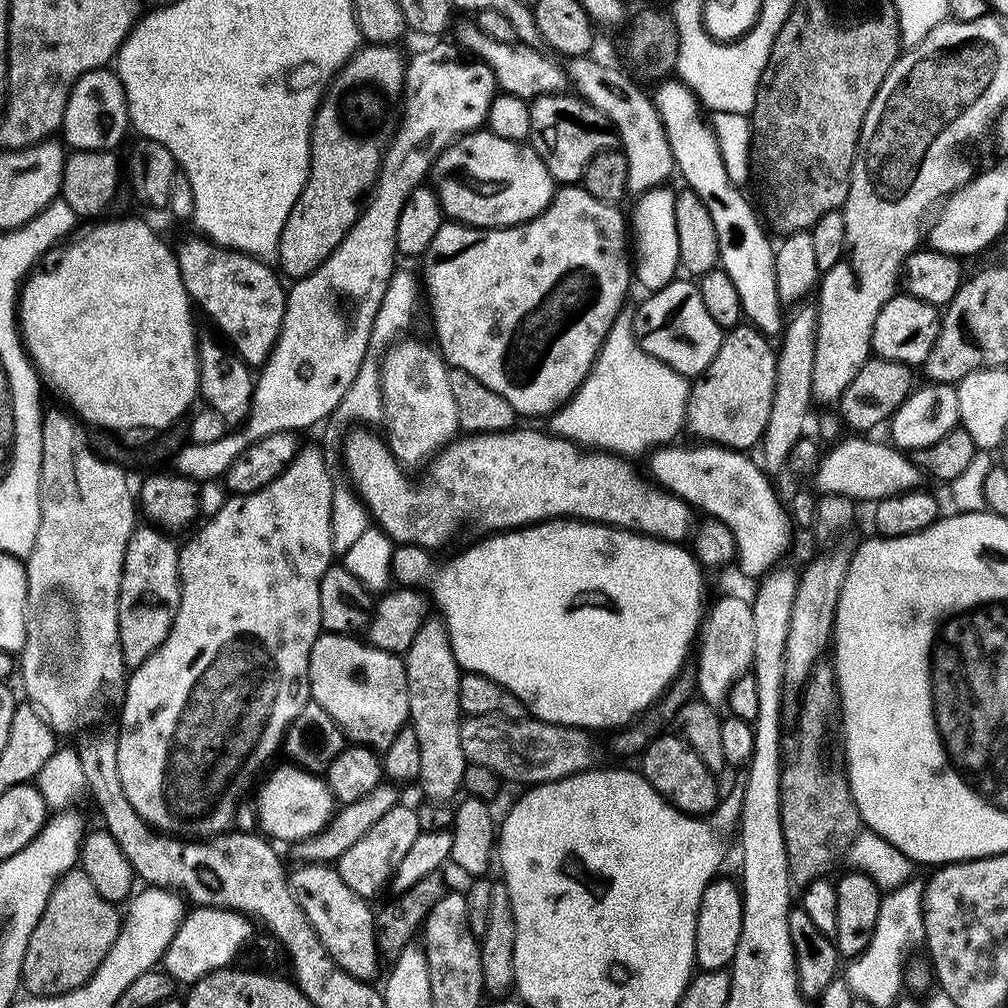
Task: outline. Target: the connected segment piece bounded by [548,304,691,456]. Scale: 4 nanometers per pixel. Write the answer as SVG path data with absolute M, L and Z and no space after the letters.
M626 304L607 332L582 386L549 419L549 431L586 448L614 454L647 453L671 443L687 421L691 383L680 372L646 354L633 330L635 307Z

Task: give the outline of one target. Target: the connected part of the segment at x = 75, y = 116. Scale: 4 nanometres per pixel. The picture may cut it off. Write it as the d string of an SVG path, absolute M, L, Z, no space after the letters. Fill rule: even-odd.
M102 67L79 76L66 102L63 143L77 152L116 150L127 132L130 132L128 103L122 82L115 71Z

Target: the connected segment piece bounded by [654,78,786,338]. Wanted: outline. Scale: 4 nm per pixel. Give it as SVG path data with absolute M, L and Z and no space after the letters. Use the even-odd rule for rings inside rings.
M676 78L657 84L660 85L654 91L654 103L670 142L672 163L678 176L680 172L688 183L687 191L698 194L706 210L710 210L718 234L719 267L730 274L730 282L737 287L747 323L769 338L779 337L785 330L786 312L778 298L778 278L774 278L774 240L764 233L751 202L736 189L737 181L728 172L713 125L704 121L706 112L695 93Z

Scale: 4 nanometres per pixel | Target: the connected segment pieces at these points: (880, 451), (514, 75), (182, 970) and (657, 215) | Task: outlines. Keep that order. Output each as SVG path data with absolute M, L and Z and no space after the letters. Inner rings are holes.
M852 434L849 437L849 440L841 439L833 443L829 447L833 448L829 450L828 457L826 452L819 461L820 472L828 479L829 493L843 496L853 502L875 502L899 492L911 492L923 485L920 483L926 480L926 476L921 465L915 459L907 460L904 457L907 455L901 449L888 442L879 444L876 440L868 440L872 438L865 438L860 434Z
M473 21L462 23L457 32L455 41L475 59L490 66L495 74L497 87L507 95L520 99L533 100L539 96L559 95L565 93L570 86L567 69L554 62L544 54L540 54L537 47L523 44L520 41L514 43L497 42L478 30Z
M193 907L185 915L164 954L162 964L167 975L176 982L195 982L218 968L229 967L233 963L232 959L239 954L240 947L248 940L248 924L249 917L243 912L232 912L228 908Z
M668 186L653 188L650 192L639 193L636 209L630 212L630 236L634 241L634 280L641 284L645 293L662 290L671 280L677 279L680 267L678 230L674 222L676 192Z

